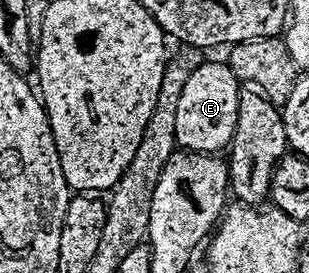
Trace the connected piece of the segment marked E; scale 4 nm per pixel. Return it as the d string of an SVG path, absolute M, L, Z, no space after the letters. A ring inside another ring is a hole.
M224 61L205 62L202 66L193 66L181 89L177 101L177 113L173 115L172 127L177 135L177 146L186 150L199 150L202 152L221 152L233 141L233 134L237 131L237 117L239 116L239 100L242 87L239 80L233 75L233 70Z

